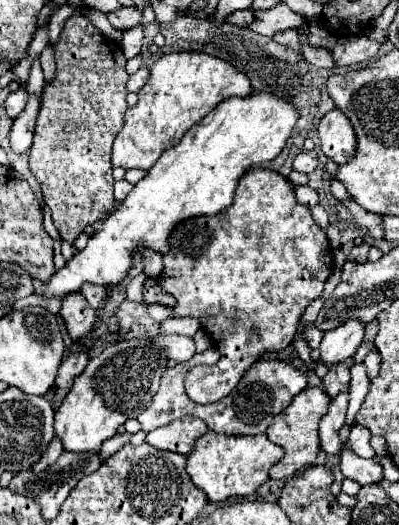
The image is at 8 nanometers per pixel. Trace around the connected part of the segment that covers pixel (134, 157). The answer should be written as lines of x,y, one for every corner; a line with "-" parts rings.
168,53
150,69
148,83
138,91
138,103
126,111
124,129
114,139
112,165
150,169
162,151
174,147
182,135
202,121
220,101
252,93
248,77
222,59
206,53

